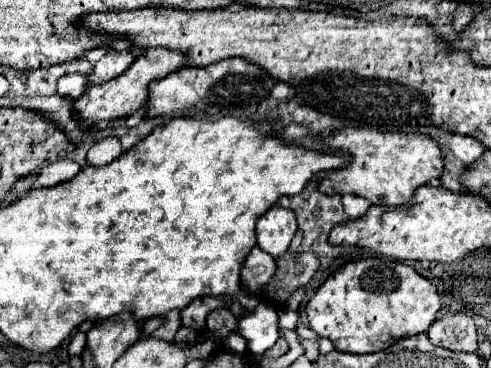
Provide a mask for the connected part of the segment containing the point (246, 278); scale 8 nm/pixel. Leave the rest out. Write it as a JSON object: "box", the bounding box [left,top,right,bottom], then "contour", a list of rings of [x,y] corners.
{"box":[241,246,277,292],"contour":[[[255,246],[247,258],[245,264],[241,266],[241,288],[243,292],[261,292],[269,280],[273,278],[273,274],[277,272],[277,264],[275,260],[265,254],[259,246]]]}

